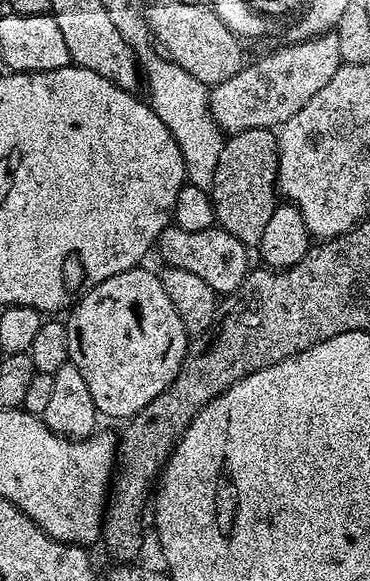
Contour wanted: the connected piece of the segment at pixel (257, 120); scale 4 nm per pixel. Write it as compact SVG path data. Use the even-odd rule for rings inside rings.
M334 31L311 40L285 44L284 48L277 49L272 56L265 56L256 64L248 63L236 76L210 89L211 117L224 133L234 134L254 128L278 129L286 120L293 118L293 114L297 114L297 110L301 110L301 106L305 106L305 102L309 102L309 98L313 98L317 90L322 90L329 83L329 78L333 78L333 74L337 74L341 50L337 46L337 34Z

